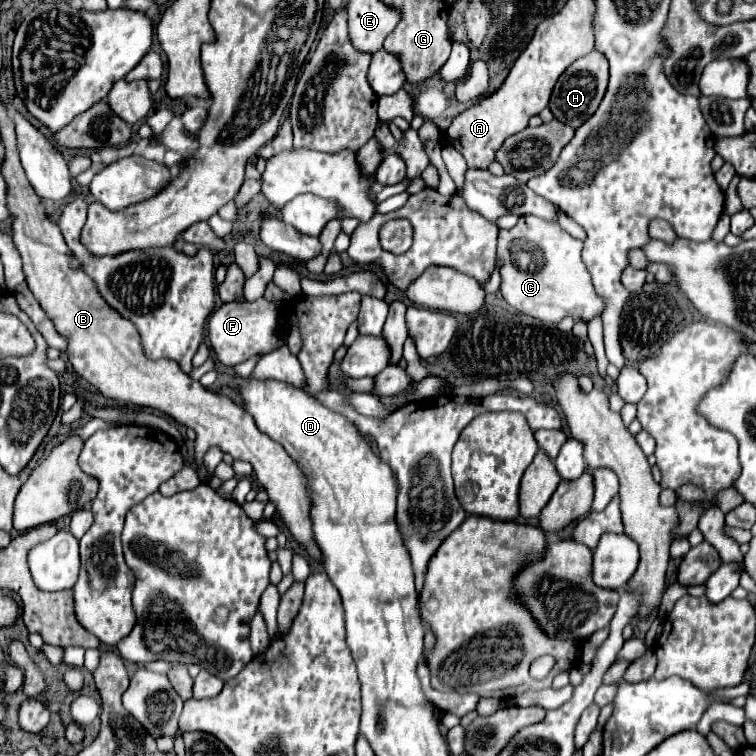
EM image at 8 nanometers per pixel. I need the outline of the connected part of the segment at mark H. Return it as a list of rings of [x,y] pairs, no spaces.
[[[597,50],[575,60],[571,64],[571,68],[567,68],[559,76],[559,80],[553,88],[553,94],[549,100],[549,108],[551,108],[553,116],[571,128],[579,128],[579,124],[585,124],[599,108],[599,104],[605,96],[605,90],[607,90],[607,80],[609,80],[609,66],[607,66],[605,56],[599,54]]]

